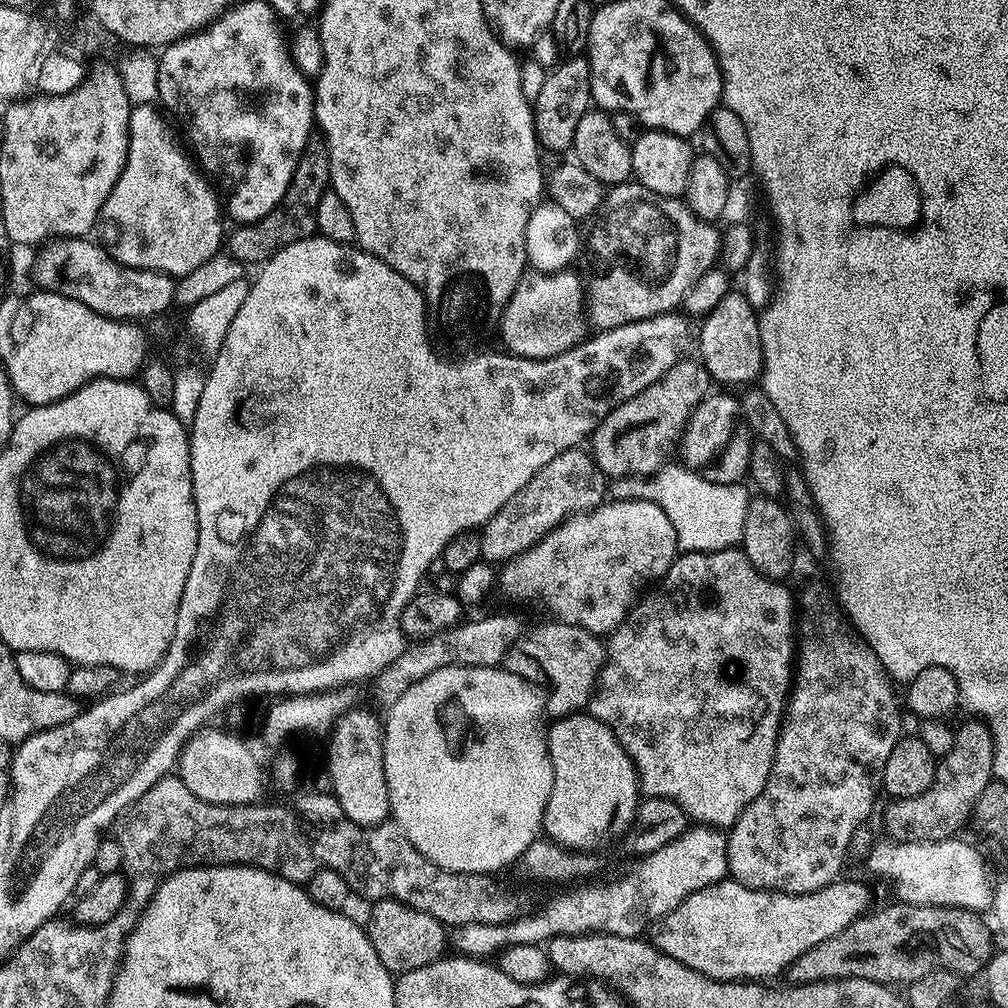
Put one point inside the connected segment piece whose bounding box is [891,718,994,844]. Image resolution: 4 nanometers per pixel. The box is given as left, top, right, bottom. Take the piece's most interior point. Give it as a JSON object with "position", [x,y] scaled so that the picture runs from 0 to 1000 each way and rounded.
{"position":[929,808]}

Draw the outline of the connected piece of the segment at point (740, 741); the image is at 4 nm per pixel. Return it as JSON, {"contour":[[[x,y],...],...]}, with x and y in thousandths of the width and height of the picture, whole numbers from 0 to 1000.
{"contour":[[[733,543],[717,544],[711,548],[679,548],[672,551],[665,565],[657,573],[654,580],[656,583],[652,585],[651,591],[644,595],[636,594],[625,608],[626,617],[614,619],[602,632],[601,654],[595,665],[589,689],[582,699],[582,709],[593,712],[607,723],[617,744],[621,744],[631,762],[634,785],[640,791],[670,794],[673,800],[677,800],[684,814],[691,818],[715,823],[725,821],[736,804],[741,798],[748,796],[748,792],[756,788],[756,780],[760,780],[760,772],[768,756],[774,715],[778,713],[778,703],[788,670],[788,591],[776,580],[774,575],[764,575],[757,571]]]}

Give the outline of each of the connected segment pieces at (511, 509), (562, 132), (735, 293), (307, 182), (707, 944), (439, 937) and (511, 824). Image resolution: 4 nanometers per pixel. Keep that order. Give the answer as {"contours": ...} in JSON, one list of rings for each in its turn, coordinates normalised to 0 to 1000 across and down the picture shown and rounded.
{"contours":[[[[572,442],[546,454],[494,510],[490,510],[478,521],[477,553],[484,558],[503,558],[509,553],[529,544],[542,529],[548,528],[564,512],[572,508],[586,508],[601,496],[601,473],[591,461],[591,456],[578,443]]],[[[563,58],[553,63],[552,66],[541,74],[538,89],[534,89],[534,97],[529,102],[533,142],[541,150],[564,150],[567,146],[570,126],[573,125],[574,118],[586,108],[586,100],[587,82],[582,59]]],[[[723,288],[720,296],[697,314],[694,325],[692,356],[707,378],[714,381],[743,382],[758,367],[758,348],[754,334],[752,307],[733,288]]],[[[307,138],[306,144],[300,149],[296,165],[292,169],[292,177],[288,177],[288,185],[284,185],[284,192],[278,203],[268,212],[264,212],[252,222],[240,222],[231,225],[224,238],[224,246],[230,249],[234,258],[242,262],[261,263],[263,258],[276,252],[284,244],[297,238],[314,233],[313,213],[315,212],[315,196],[327,187],[327,153],[325,144],[320,138]]],[[[719,871],[685,887],[685,891],[658,909],[649,921],[649,938],[697,968],[709,972],[758,974],[766,970],[762,968],[770,968],[773,964],[775,967],[789,952],[796,950],[804,938],[812,938],[812,935],[831,927],[831,923],[839,923],[843,915],[861,904],[861,881],[849,873],[834,871],[815,883],[789,889],[783,885],[757,885],[754,881],[741,881],[731,873]]],[[[390,892],[372,894],[368,901],[363,924],[371,938],[371,946],[375,946],[379,958],[383,958],[385,964],[396,966],[415,962],[415,958],[423,958],[441,947],[441,918],[436,917],[427,907]]],[[[453,659],[448,663],[436,663],[431,669],[423,669],[395,696],[385,703],[385,711],[380,711],[381,720],[381,763],[385,781],[385,801],[387,810],[397,822],[407,831],[407,835],[427,855],[438,859],[447,865],[479,865],[492,867],[495,861],[508,857],[519,850],[520,845],[537,828],[540,816],[542,796],[550,780],[550,760],[544,747],[544,723],[542,707],[544,692],[541,684],[534,679],[520,675],[514,669],[504,666],[499,661],[491,663],[459,663]]]]}

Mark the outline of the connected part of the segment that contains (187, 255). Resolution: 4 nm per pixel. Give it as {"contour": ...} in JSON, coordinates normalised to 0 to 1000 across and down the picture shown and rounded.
{"contour":[[[137,103],[132,106],[127,122],[125,165],[113,188],[109,188],[109,196],[105,196],[99,209],[97,238],[119,262],[163,270],[172,276],[180,276],[179,274],[187,274],[189,270],[196,269],[217,246],[220,246],[224,226],[222,230],[222,222],[218,219],[220,202],[219,199],[218,202],[214,199],[215,191],[211,184],[204,178],[203,172],[191,162],[188,152],[179,148],[179,143],[171,132],[172,124],[167,124],[162,114],[164,115],[164,112],[155,103]]]}

